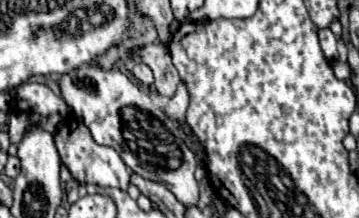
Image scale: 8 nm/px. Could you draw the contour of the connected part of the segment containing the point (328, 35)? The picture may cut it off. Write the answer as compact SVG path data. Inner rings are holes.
M320 29L318 37L320 37L320 47L322 47L326 59L330 63L334 63L338 59L338 39L336 39L336 35L330 29Z

